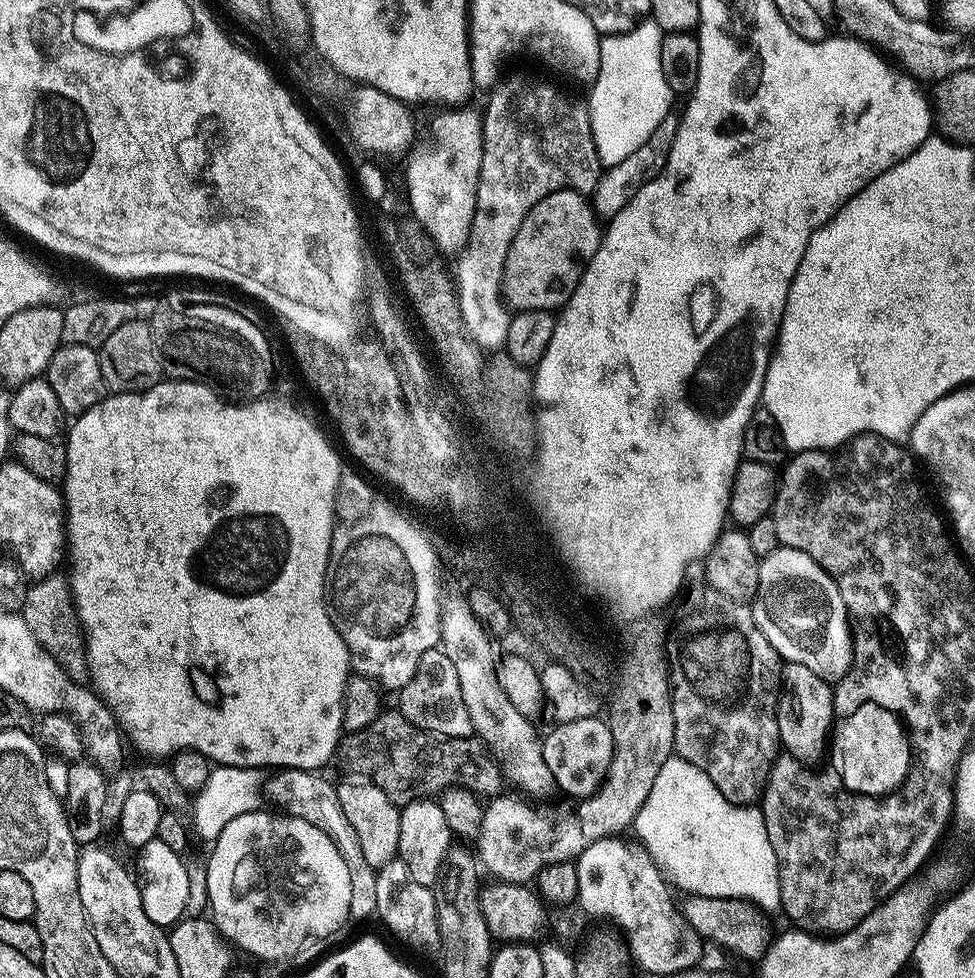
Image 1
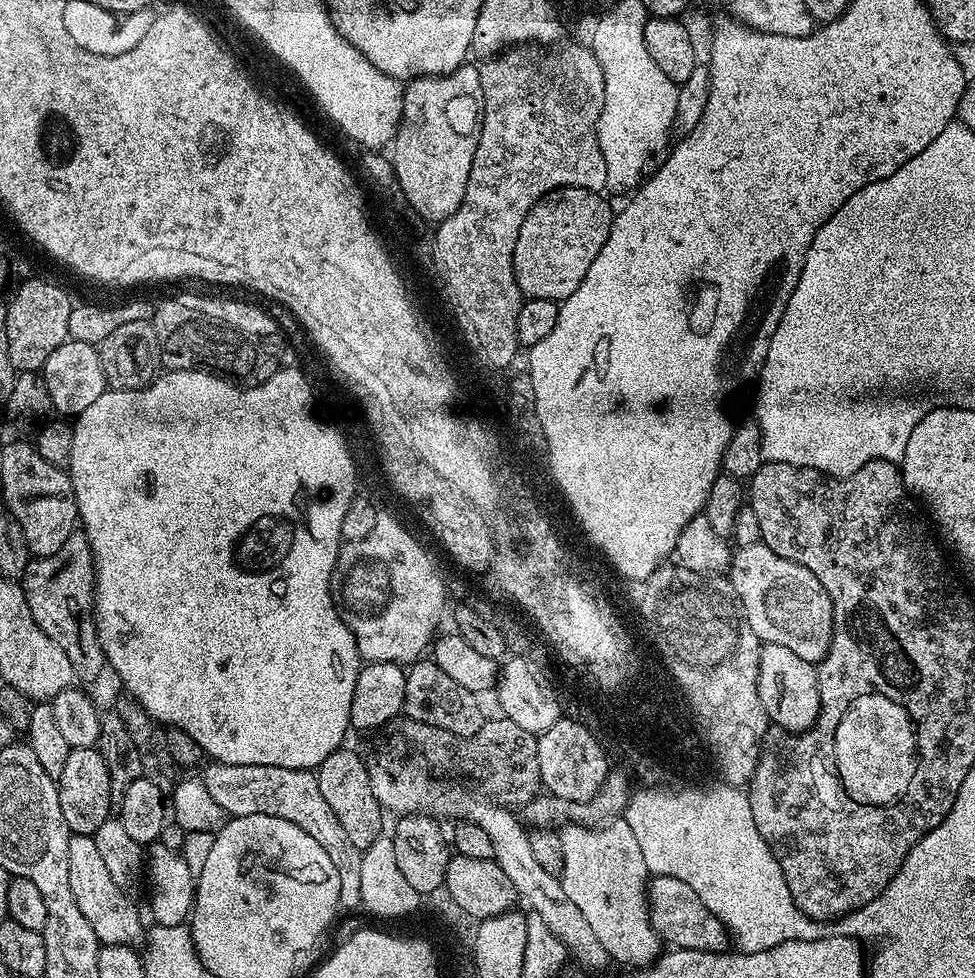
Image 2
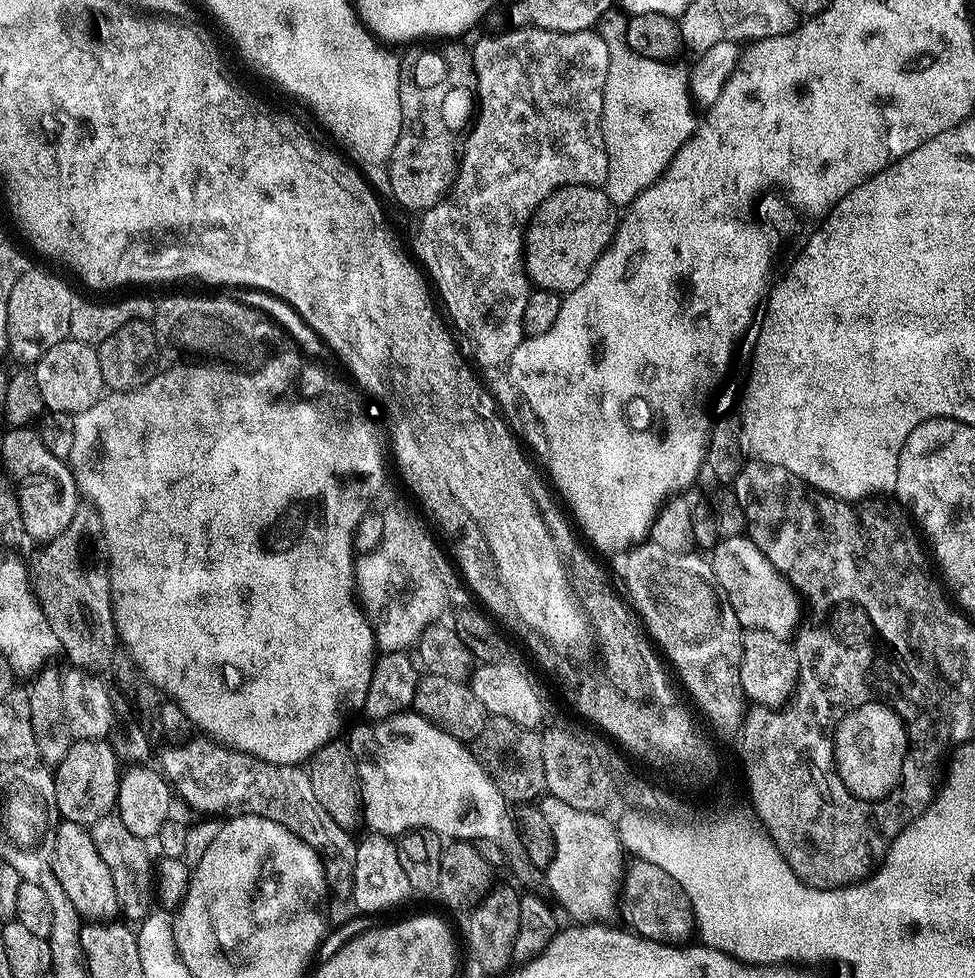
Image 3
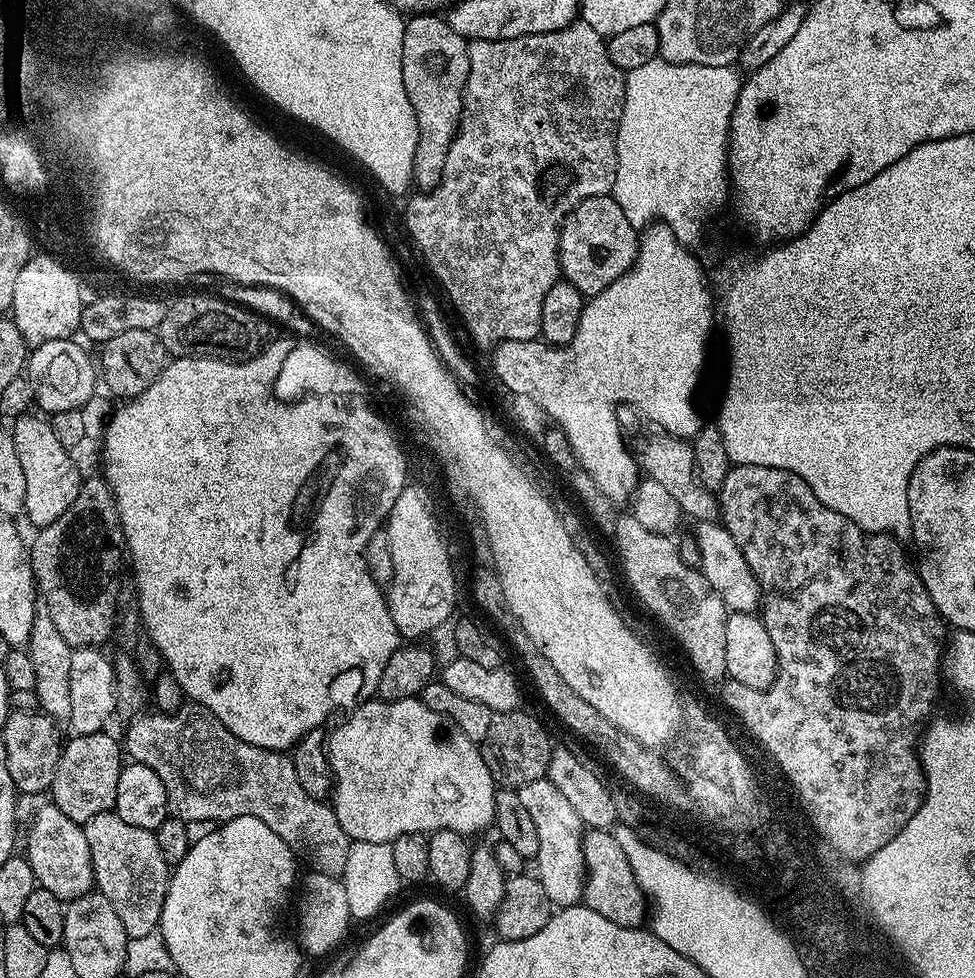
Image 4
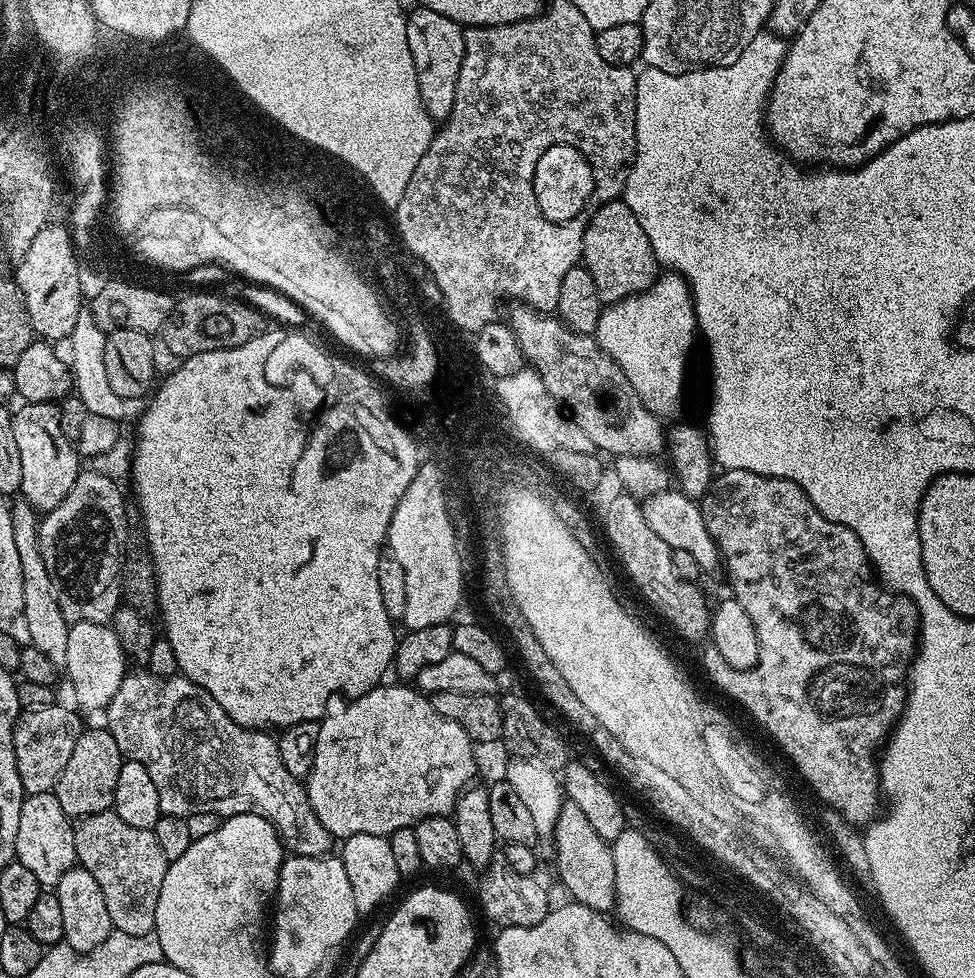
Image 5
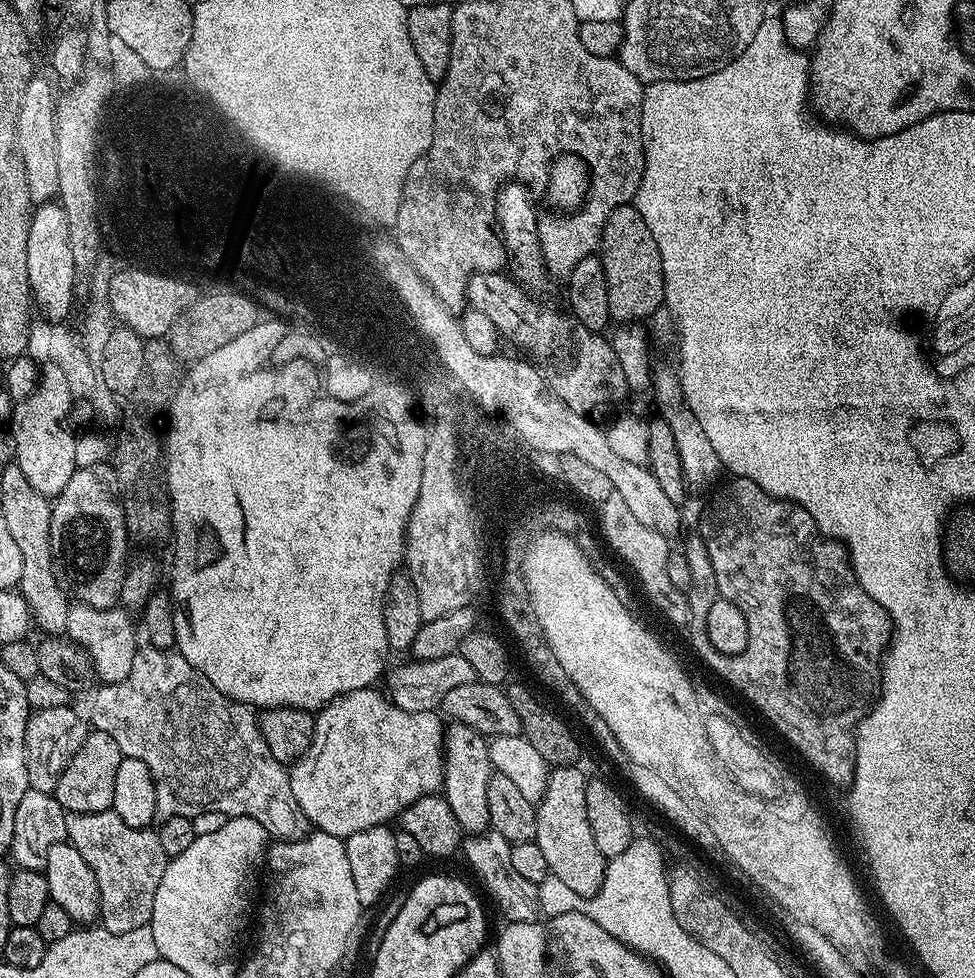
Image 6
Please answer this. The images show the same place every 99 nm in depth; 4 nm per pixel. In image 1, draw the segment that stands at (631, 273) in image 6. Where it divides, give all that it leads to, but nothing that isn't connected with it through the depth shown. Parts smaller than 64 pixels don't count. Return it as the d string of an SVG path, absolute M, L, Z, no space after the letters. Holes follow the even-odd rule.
M567 188L542 198L542 202L538 202L538 206L534 206L530 210L530 214L526 214L526 218L522 222L522 226L518 226L518 234L510 246L510 254L504 263L503 294L505 299L513 309L522 312L526 310L552 312L563 308L564 303L574 294L584 269L587 268L600 248L601 239L601 217L597 215L596 209L593 208L585 193Z

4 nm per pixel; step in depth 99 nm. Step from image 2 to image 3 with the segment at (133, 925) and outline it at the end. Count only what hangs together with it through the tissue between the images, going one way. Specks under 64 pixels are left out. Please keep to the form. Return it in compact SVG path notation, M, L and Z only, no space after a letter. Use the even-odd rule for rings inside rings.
M61 819L57 823L53 835L52 874L62 886L62 890L66 890L66 898L70 898L70 902L74 902L74 910L78 910L81 917L112 918L117 915L116 895L114 894L114 884L110 879L110 870L107 869L106 862L102 862L98 850L94 847L91 831L85 825L75 824L66 819Z

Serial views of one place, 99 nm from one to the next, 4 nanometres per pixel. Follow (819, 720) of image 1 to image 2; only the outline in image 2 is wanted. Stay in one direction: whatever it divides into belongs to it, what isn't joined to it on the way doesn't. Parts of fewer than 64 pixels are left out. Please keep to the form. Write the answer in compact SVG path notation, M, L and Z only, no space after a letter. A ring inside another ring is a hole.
M764 644L760 649L760 661L758 662L758 674L756 675L756 690L758 692L758 698L762 698L762 706L768 712L769 721L773 725L776 724L780 728L785 728L788 731L788 734L796 734L792 732L804 732L808 727L815 725L817 723L817 718L820 712L820 704L819 704L819 686L816 682L816 673L817 669L814 667L813 661L803 660L802 658L798 658L798 654L794 654L794 650L786 650L786 646L778 646L777 644Z

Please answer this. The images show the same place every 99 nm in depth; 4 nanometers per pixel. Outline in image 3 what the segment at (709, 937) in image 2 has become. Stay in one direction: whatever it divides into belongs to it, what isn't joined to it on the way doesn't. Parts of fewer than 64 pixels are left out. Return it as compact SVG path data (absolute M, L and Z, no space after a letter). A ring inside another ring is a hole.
M639 858L629 860L632 861L625 872L623 869L622 883L618 888L618 916L620 912L625 920L623 923L637 936L645 936L648 940L675 945L687 941L688 934L694 930L692 911L675 882L650 862Z

